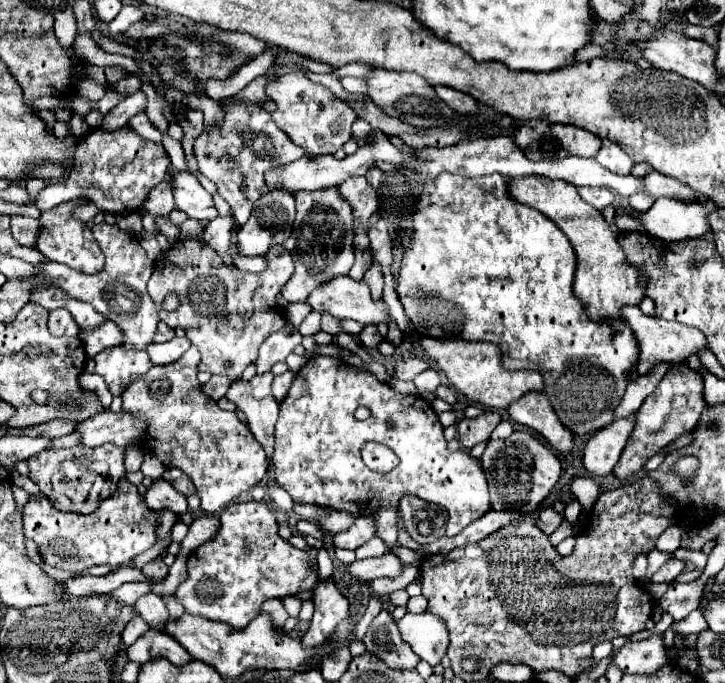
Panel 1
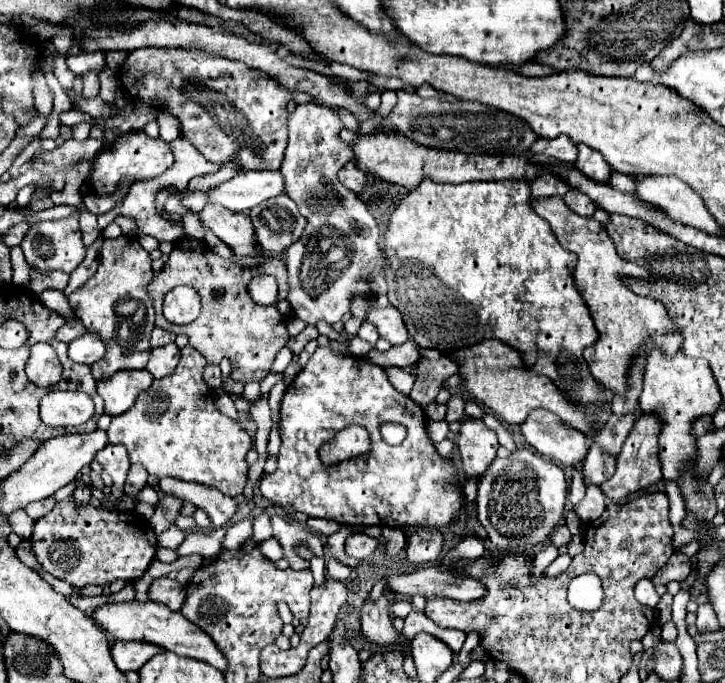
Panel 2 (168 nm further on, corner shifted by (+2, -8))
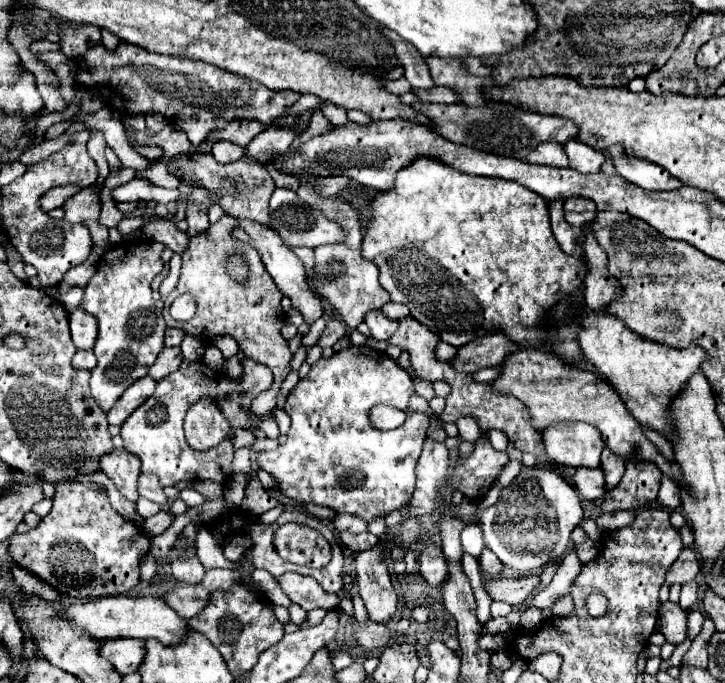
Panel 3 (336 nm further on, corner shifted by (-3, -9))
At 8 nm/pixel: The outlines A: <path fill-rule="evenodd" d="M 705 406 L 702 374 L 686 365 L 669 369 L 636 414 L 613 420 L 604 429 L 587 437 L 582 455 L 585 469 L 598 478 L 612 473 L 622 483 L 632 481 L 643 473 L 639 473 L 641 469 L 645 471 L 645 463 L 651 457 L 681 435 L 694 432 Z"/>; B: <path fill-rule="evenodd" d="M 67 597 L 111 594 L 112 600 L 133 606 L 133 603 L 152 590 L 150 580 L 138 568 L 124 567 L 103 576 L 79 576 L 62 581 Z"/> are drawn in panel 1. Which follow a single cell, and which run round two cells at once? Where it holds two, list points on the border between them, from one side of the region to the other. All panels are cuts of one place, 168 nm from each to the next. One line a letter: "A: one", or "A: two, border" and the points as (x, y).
A: two, border (636, 414), (630, 435), (620, 452), (612, 472)
B: two, border (149, 582), (140, 579), (127, 581), (109, 593)

